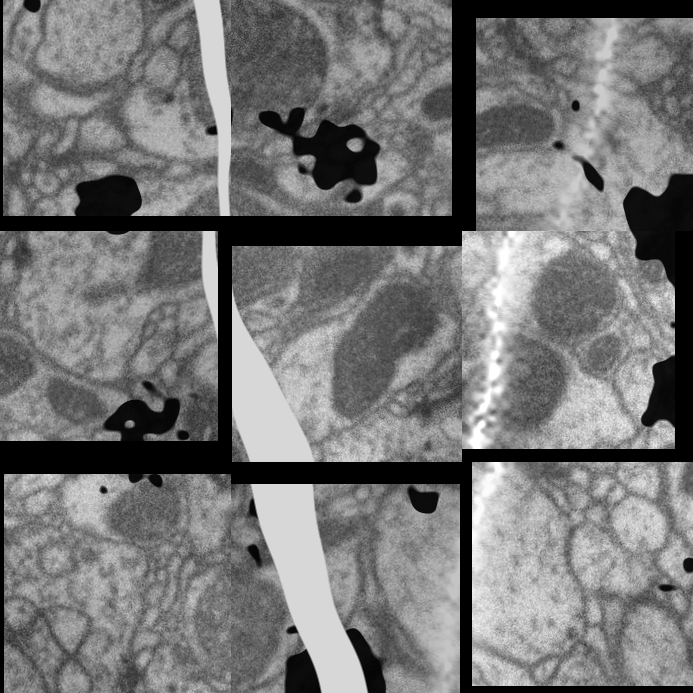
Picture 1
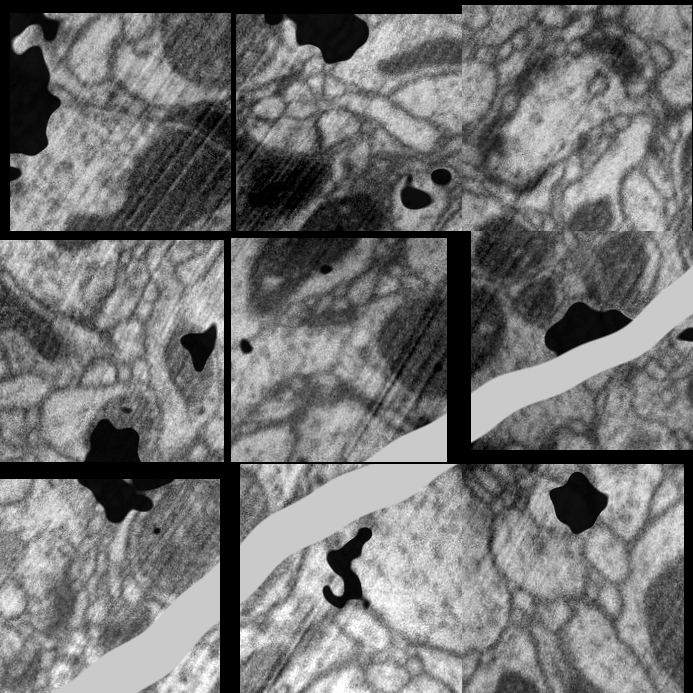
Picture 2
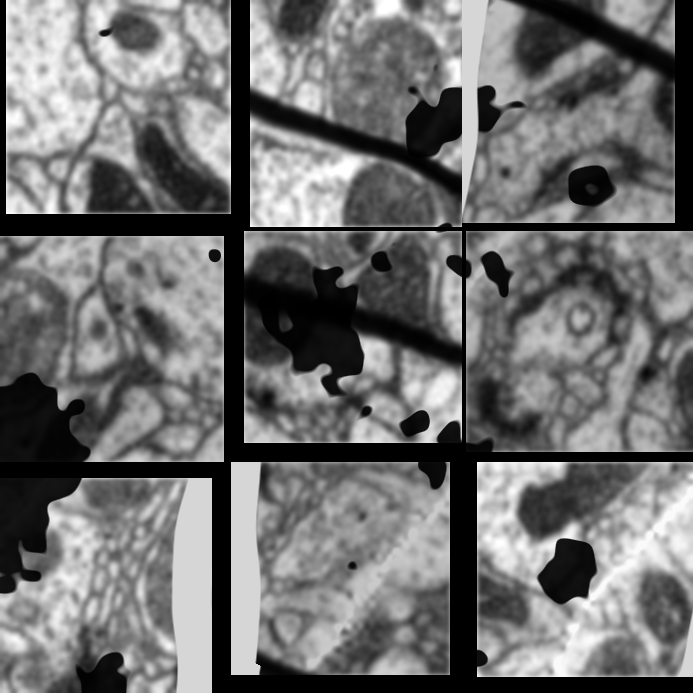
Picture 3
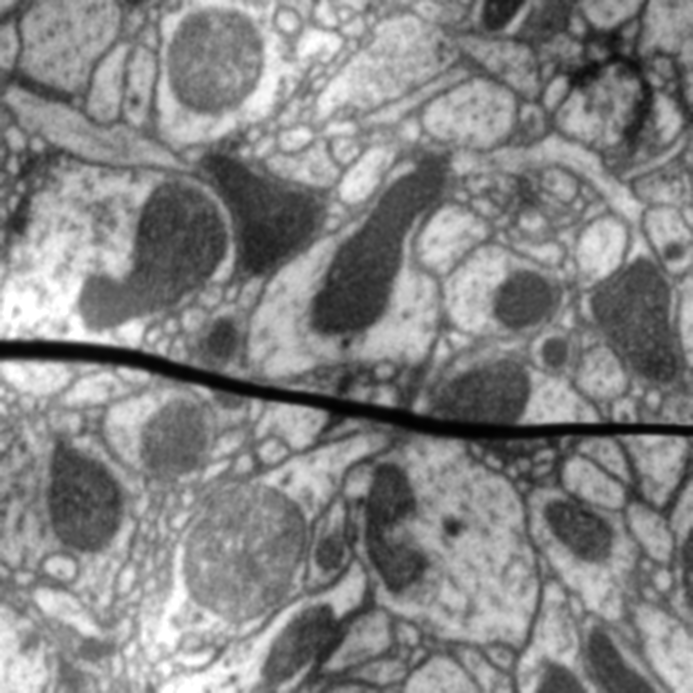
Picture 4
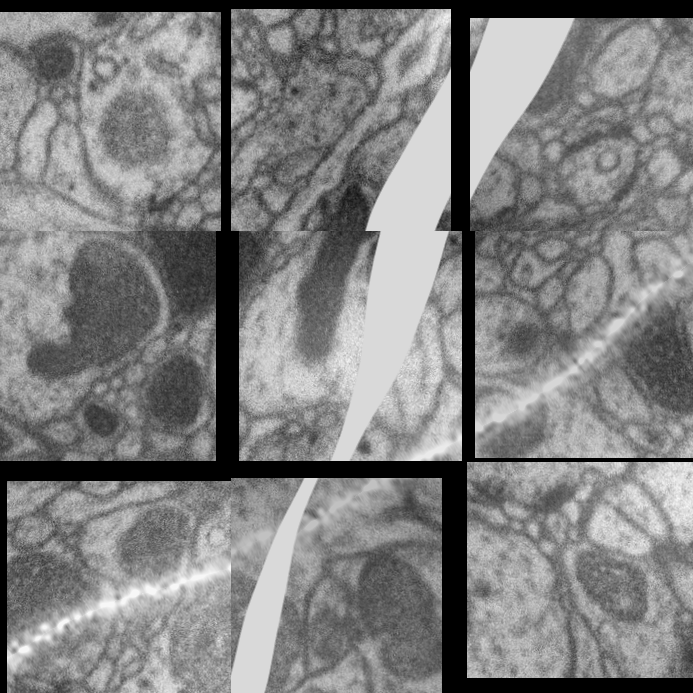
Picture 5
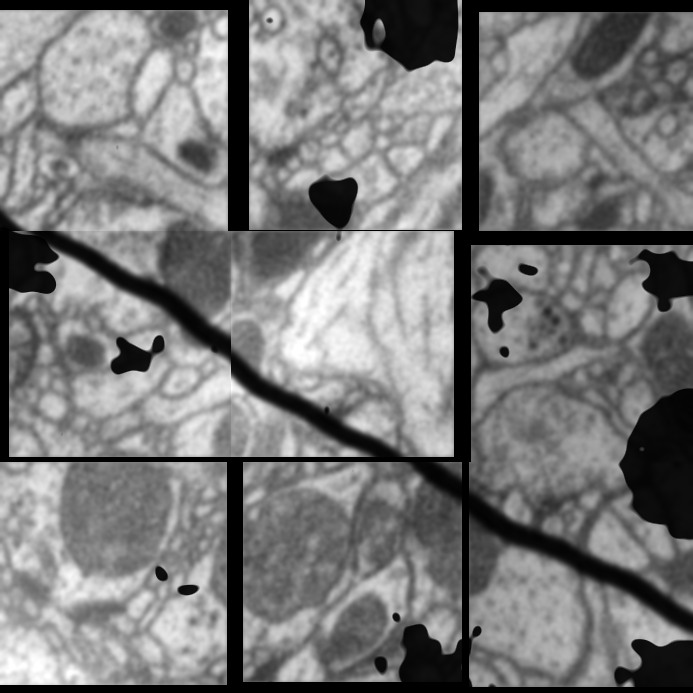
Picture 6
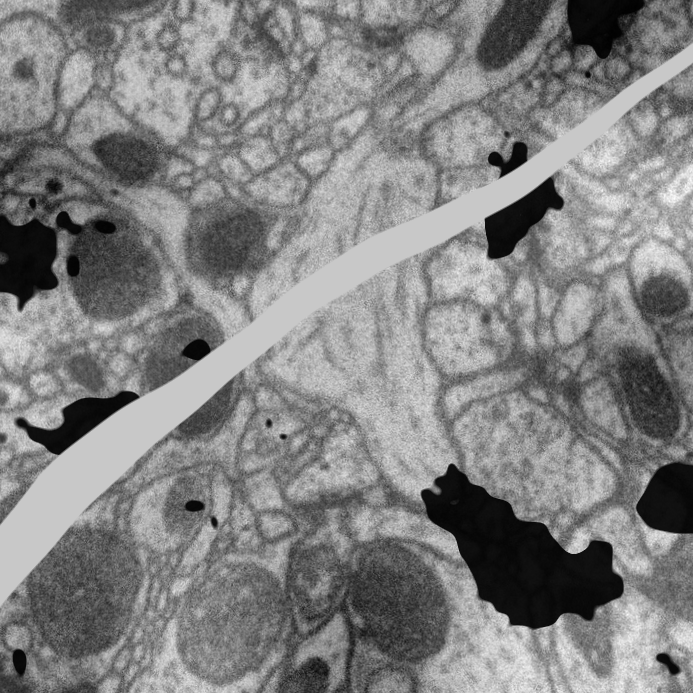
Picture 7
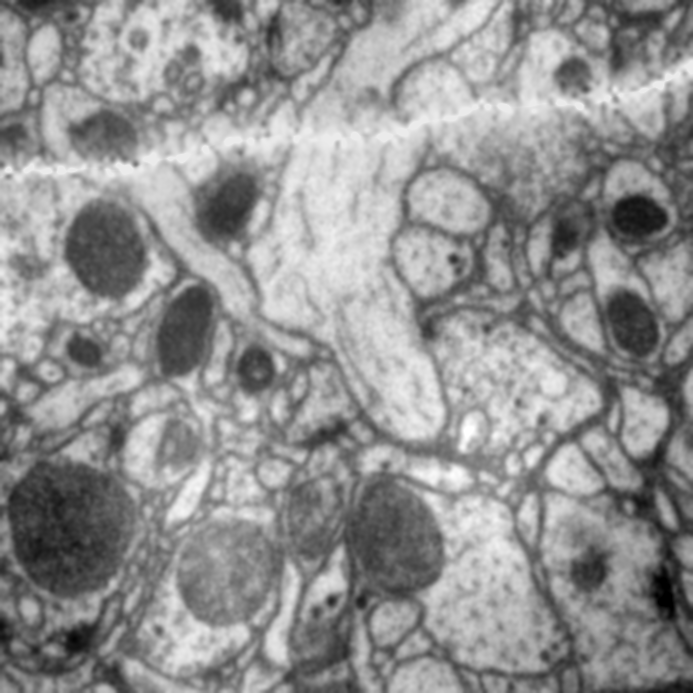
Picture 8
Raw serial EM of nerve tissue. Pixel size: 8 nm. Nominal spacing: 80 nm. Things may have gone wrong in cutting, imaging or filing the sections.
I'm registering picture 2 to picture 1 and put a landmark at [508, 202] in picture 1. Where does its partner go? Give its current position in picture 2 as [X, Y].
[429, 127]

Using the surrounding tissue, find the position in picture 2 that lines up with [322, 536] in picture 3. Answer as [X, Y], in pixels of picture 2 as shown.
[389, 50]

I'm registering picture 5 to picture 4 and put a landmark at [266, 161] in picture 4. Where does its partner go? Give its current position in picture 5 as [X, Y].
[193, 223]

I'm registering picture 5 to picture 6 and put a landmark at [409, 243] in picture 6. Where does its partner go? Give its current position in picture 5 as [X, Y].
[338, 263]

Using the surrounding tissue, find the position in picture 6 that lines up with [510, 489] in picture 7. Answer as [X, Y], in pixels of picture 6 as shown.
[544, 462]

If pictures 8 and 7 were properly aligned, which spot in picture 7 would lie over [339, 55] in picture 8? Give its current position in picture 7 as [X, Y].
[379, 96]

